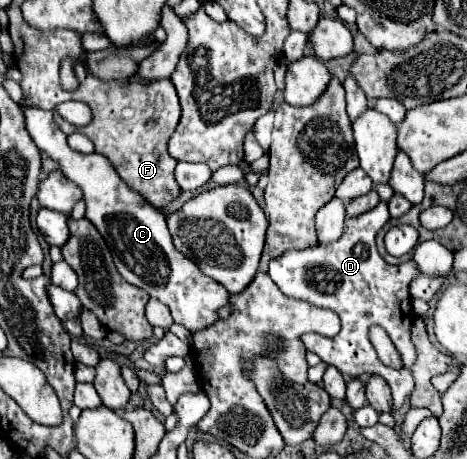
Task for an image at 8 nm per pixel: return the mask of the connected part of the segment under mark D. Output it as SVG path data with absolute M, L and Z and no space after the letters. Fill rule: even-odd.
M380 202L374 210L360 214L356 218L346 220L344 236L332 244L318 244L306 250L290 250L280 258L270 260L270 278L274 284L292 298L308 300L310 304L318 304L322 308L332 308L340 320L342 330L334 338L324 338L320 334L304 334L302 342L308 352L314 352L322 358L322 362L336 366L342 374L380 374L392 388L392 414L396 414L404 402L410 398L414 390L412 366L416 360L416 348L410 340L410 326L414 320L412 298L410 298L410 282L418 276L416 264L410 260L408 264L392 266L382 260L376 250L376 234L388 220L386 202ZM382 326L392 338L394 346L402 354L402 368L388 368L380 362L370 338L368 328Z

